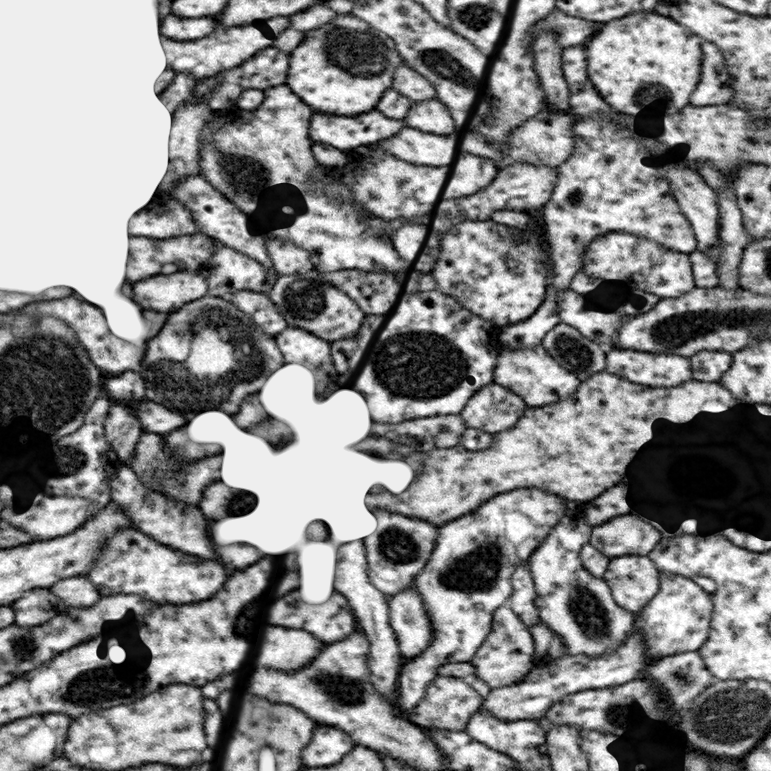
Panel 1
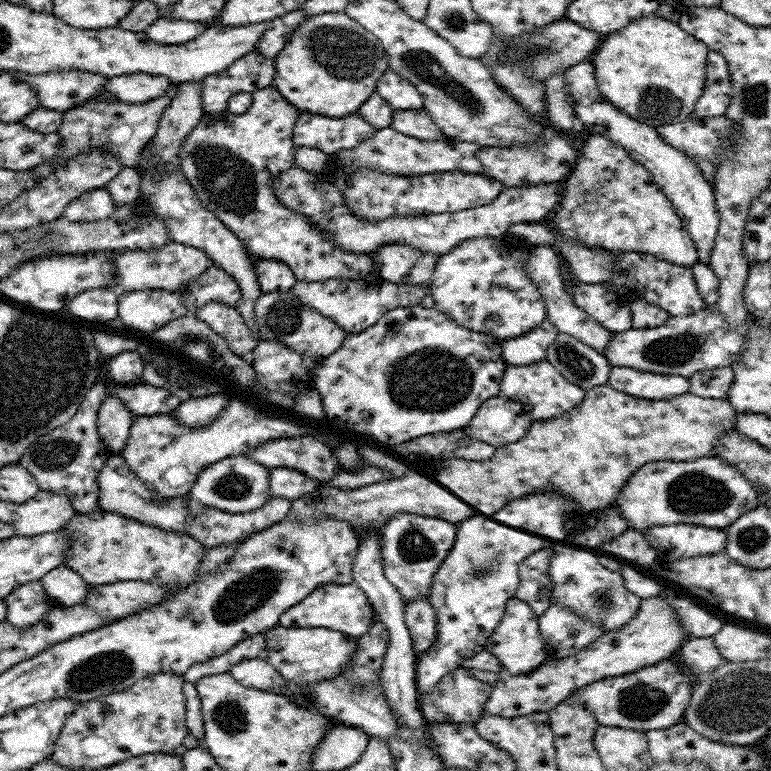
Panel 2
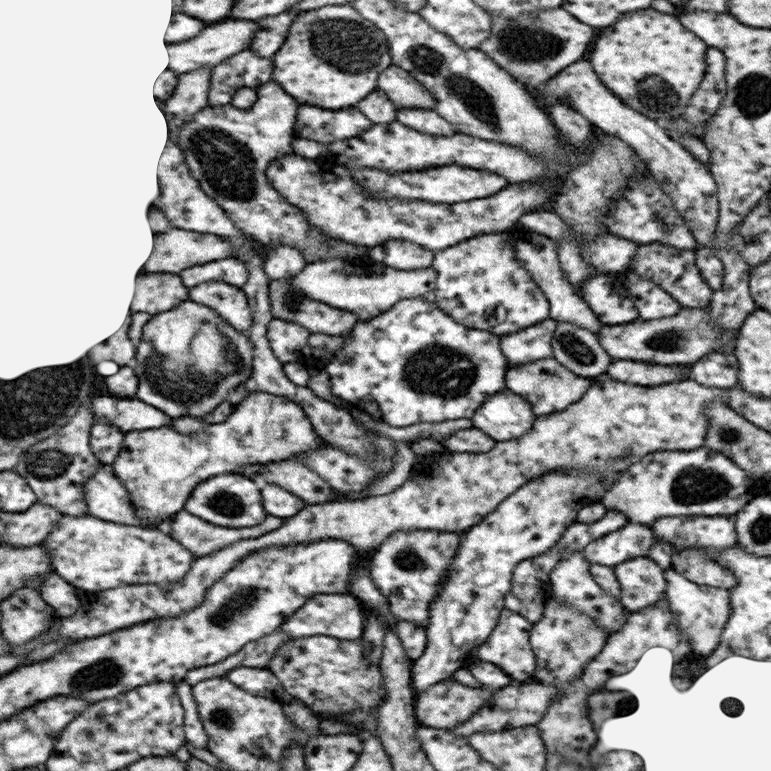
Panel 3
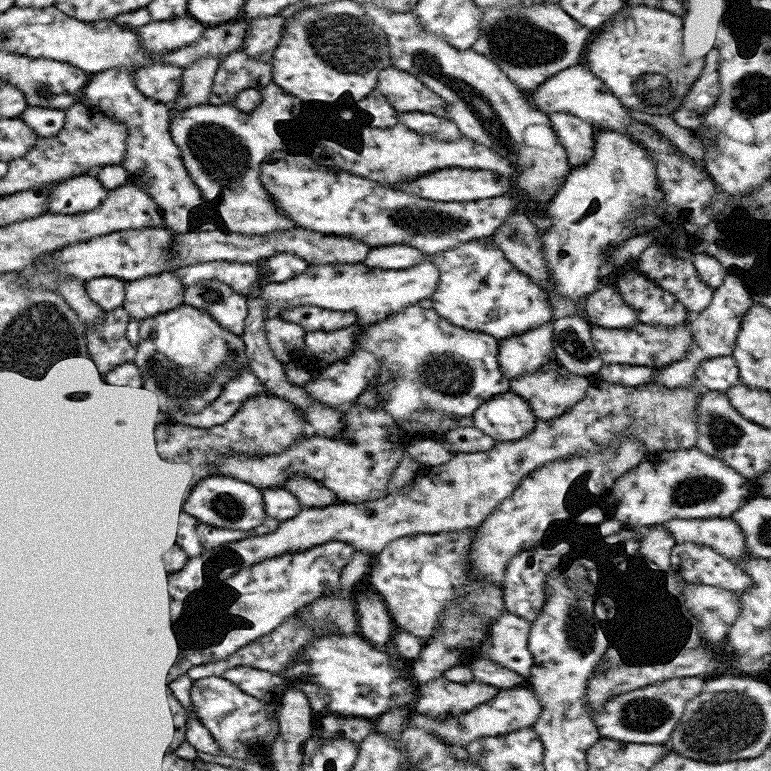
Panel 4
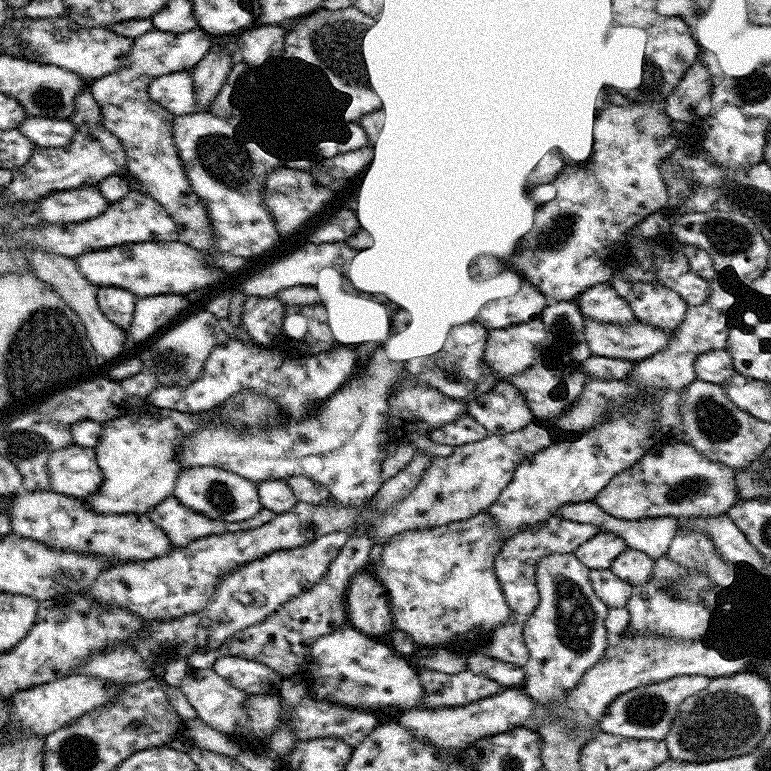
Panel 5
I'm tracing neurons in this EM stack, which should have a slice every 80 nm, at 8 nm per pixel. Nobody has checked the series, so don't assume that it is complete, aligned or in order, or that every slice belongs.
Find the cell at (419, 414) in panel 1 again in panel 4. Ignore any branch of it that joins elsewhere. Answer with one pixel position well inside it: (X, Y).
(420, 361)

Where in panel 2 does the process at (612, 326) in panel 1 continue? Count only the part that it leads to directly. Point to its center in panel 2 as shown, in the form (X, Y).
(545, 266)

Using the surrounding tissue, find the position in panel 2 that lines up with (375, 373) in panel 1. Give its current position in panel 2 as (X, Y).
(382, 393)

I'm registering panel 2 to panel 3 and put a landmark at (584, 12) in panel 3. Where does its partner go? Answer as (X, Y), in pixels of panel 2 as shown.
(582, 17)

